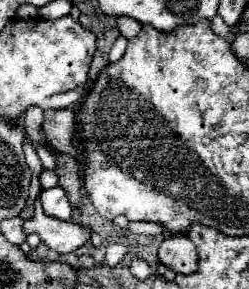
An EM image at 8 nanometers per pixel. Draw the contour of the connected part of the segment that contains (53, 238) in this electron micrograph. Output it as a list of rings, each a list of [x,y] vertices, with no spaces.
[[[36,199],[34,217],[24,223],[26,233],[38,233],[42,243],[58,253],[72,253],[90,241],[90,229],[76,223],[66,223],[44,215],[40,199]]]

